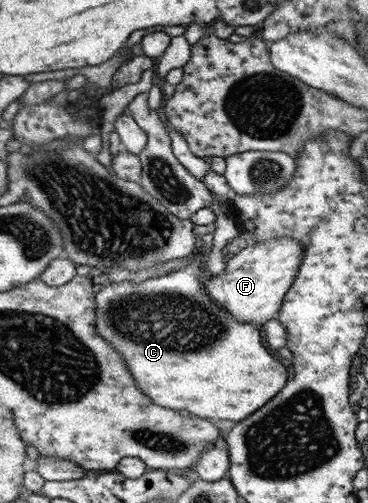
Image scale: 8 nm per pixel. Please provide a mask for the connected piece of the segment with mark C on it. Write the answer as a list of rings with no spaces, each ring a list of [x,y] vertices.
[[[192,260],[174,273],[152,278],[144,284],[120,282],[102,285],[96,295],[96,327],[103,338],[116,346],[116,350],[120,350],[124,358],[128,358],[128,366],[132,366],[132,370],[136,370],[136,378],[140,378],[138,385],[144,388],[143,393],[152,402],[170,410],[188,410],[190,414],[204,419],[241,422],[284,388],[288,372],[266,350],[260,330],[254,323],[240,322],[219,303],[208,298],[204,283],[202,284],[204,274],[200,262]]]

